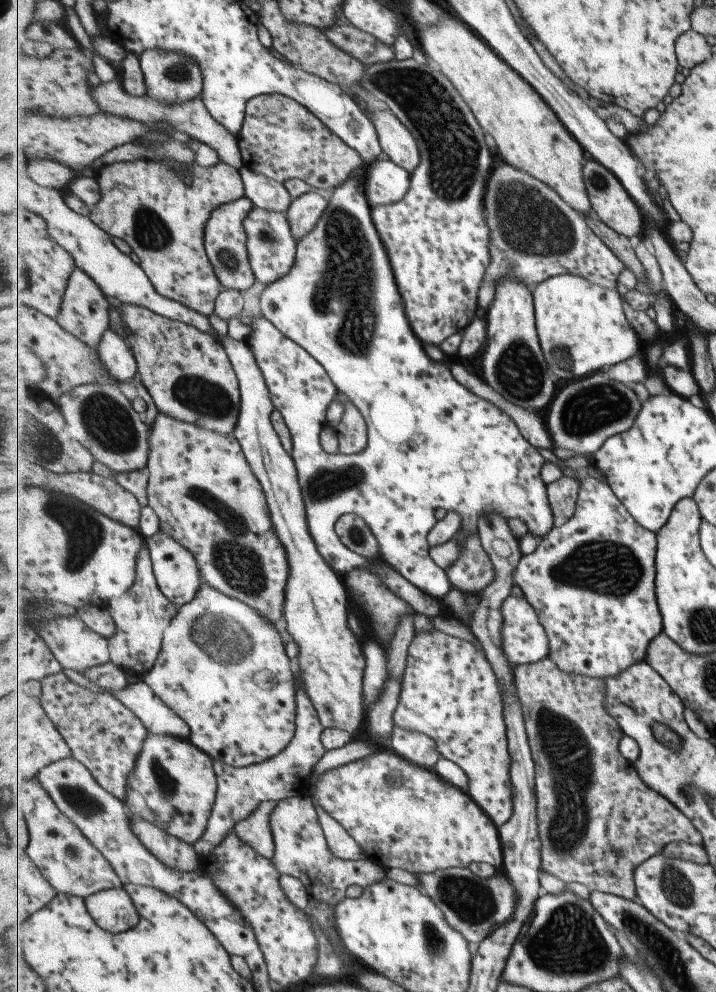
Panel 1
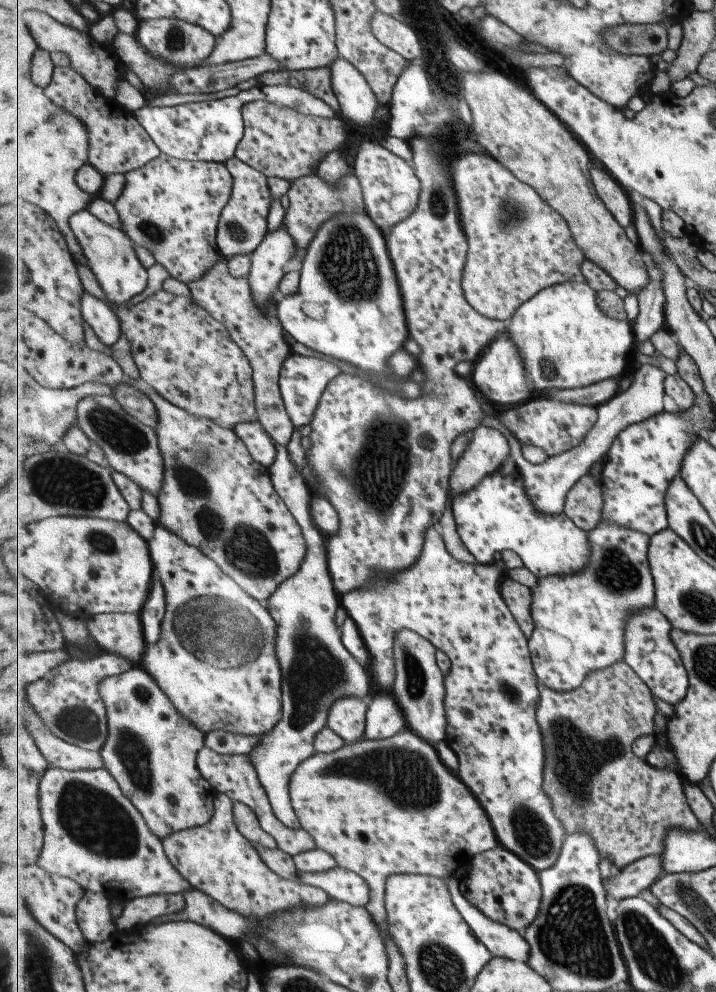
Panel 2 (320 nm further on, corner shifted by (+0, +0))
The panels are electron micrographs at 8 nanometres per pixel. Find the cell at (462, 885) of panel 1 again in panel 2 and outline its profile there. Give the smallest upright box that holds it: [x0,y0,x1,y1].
[459,844,543,932]

